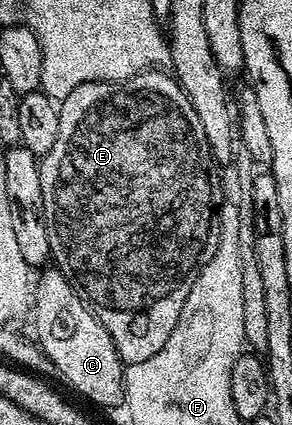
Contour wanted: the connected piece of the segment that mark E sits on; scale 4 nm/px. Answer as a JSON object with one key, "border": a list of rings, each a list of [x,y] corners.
{"border":[[[146,69],[122,83],[84,83],[68,88],[64,95],[65,100],[59,103],[59,137],[55,137],[51,153],[40,160],[43,209],[51,241],[51,259],[56,270],[69,278],[70,285],[88,303],[93,316],[103,324],[107,333],[111,333],[111,341],[115,341],[122,364],[142,363],[147,361],[147,357],[155,357],[155,353],[167,345],[167,337],[171,337],[171,329],[175,329],[179,313],[183,313],[183,301],[187,301],[187,293],[191,293],[195,277],[201,272],[201,266],[215,257],[215,249],[219,245],[218,204],[215,199],[213,203],[215,179],[209,176],[211,156],[199,125],[199,113],[195,113],[181,84],[165,69]]]}

